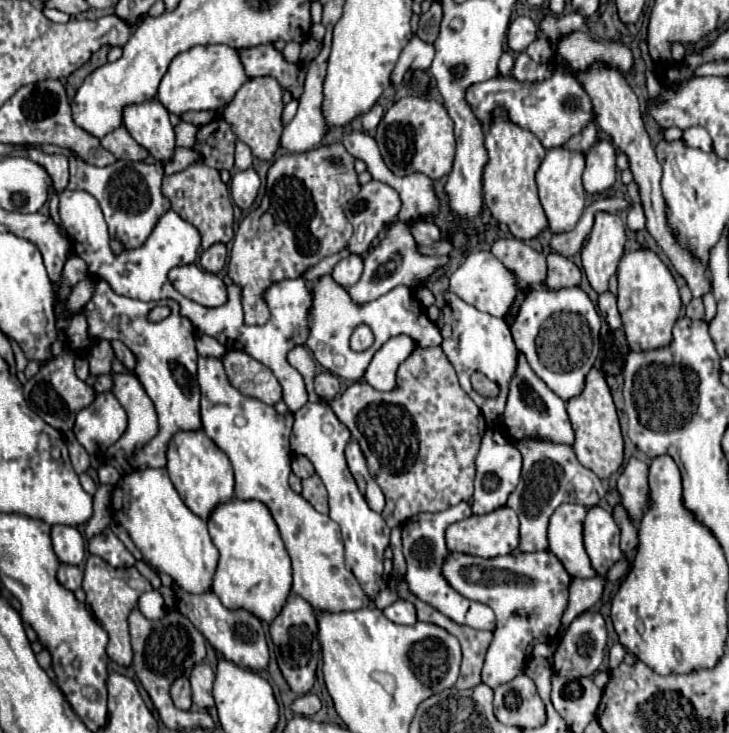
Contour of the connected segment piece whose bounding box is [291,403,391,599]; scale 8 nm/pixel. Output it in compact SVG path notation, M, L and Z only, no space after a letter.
M305 403L295 413L295 425L293 425L293 433L291 433L291 453L293 455L305 455L313 463L315 473L321 477L323 485L327 487L327 491L329 491L329 509L331 509L329 515L331 515L331 519L335 523L339 523L341 533L343 533L343 541L345 541L345 565L353 571L353 575L361 583L361 587L367 593L367 597L369 599L375 599L377 593L387 587L387 579L383 575L383 551L389 545L389 533L391 533L391 529L385 525L385 521L383 521L383 517L379 513L375 513L375 511L371 511L367 507L363 495L357 489L357 483L355 483L353 475L347 469L343 449L349 443L349 439L351 439L349 429L335 417L335 413L331 411L331 407L325 405L325 403Z

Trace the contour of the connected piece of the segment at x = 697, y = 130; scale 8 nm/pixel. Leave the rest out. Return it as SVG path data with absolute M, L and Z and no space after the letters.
M689 127L683 131L683 143L689 147L697 147L701 151L711 151L711 137L703 127Z

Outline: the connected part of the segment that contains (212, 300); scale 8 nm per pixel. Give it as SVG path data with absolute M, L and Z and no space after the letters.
M181 265L169 271L171 285L187 299L203 307L221 307L227 301L227 287L215 273L201 271L197 265Z

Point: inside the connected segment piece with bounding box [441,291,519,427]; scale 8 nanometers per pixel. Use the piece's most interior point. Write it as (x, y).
(473, 341)

